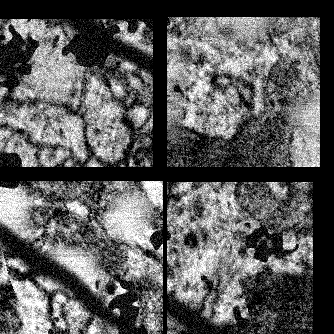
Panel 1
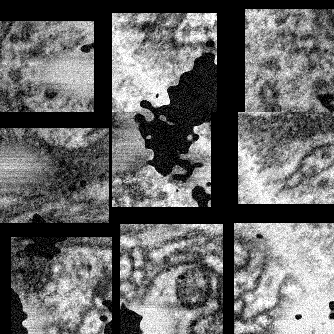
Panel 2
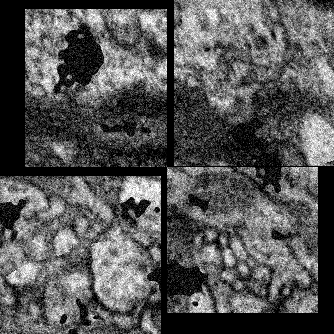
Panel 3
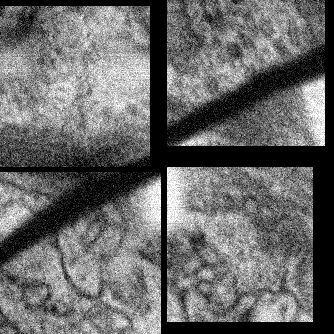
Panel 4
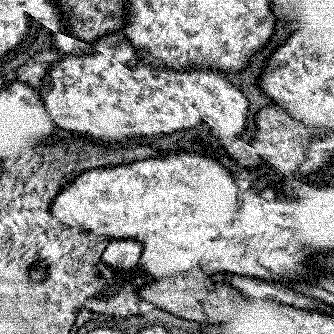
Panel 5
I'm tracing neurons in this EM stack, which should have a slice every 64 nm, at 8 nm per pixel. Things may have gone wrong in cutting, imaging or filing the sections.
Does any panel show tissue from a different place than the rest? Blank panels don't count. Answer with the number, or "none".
5

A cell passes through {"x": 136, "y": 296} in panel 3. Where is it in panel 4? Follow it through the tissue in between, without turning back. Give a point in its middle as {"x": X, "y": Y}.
{"x": 86, "y": 271}

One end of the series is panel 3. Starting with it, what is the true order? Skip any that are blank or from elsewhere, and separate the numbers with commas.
3, 1, 4, 2

